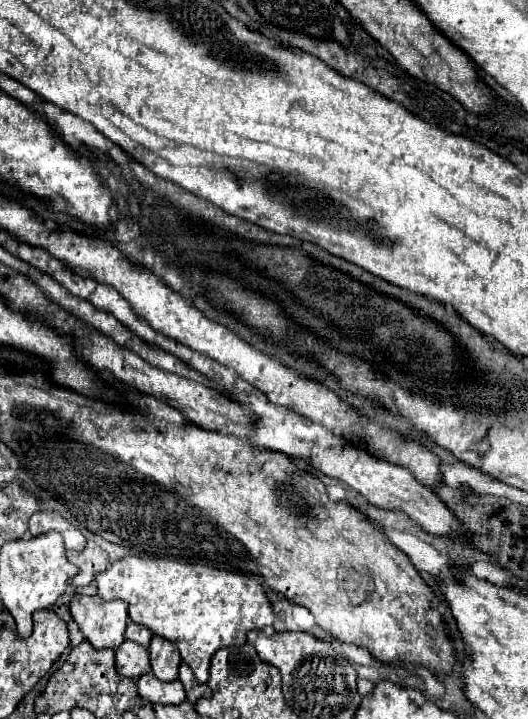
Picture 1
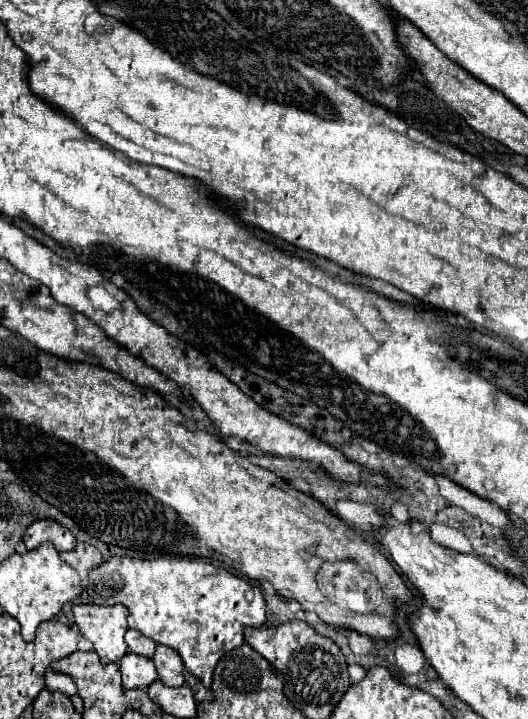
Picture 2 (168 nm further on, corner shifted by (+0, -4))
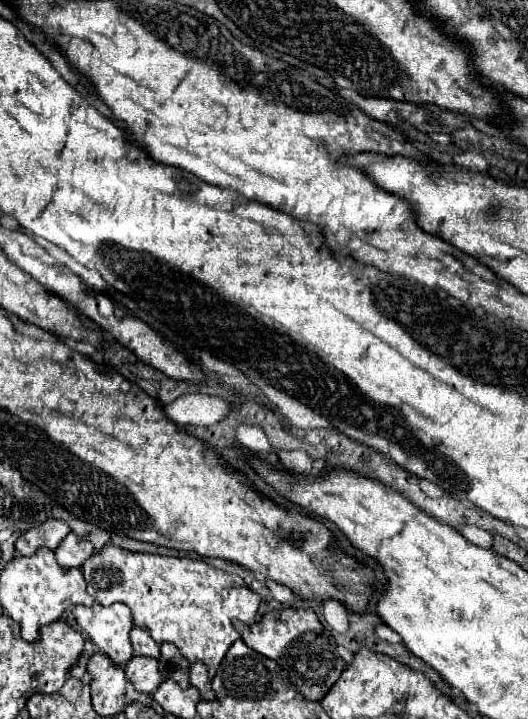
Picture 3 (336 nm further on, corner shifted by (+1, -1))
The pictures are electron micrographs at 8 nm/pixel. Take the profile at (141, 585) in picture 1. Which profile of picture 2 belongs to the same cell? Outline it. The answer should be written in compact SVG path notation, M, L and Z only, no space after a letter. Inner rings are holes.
M167 554L149 560L129 556L109 558L107 562L89 572L87 592L89 600L99 606L111 606L115 602L121 602L129 610L129 628L135 628L143 636L155 640L157 644L169 646L175 652L179 652L185 668L193 676L197 676L207 688L211 686L213 668L219 662L219 658L245 642L243 630L247 626L261 628L267 622L265 598L259 586L253 586L243 578L235 578L229 570L209 564L209 560L193 556Z

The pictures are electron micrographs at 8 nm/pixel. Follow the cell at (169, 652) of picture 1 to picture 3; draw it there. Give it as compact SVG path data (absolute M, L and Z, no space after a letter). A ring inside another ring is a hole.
M162 643L160 651L162 651L162 655L160 655L162 677L176 681L182 689L188 689L190 687L190 679L188 679L190 663L182 657L180 649L176 649L176 645L172 645L172 643Z

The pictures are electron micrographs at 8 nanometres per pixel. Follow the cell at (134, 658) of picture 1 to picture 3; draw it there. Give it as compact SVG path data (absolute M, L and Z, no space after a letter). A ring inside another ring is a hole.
M132 657L124 665L124 673L128 681L134 685L134 689L142 693L154 693L154 689L158 689L162 681L162 675L158 671L158 661L150 657Z

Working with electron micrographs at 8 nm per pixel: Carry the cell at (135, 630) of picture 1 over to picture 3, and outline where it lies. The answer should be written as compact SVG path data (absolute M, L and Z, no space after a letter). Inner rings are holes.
M134 627L130 631L130 639L132 639L132 647L134 647L134 655L144 655L144 657L160 657L160 645L144 631Z

